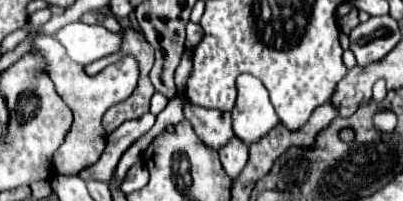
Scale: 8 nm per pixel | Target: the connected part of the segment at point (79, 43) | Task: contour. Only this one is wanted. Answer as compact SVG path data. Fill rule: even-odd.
M73 22L63 26L55 38L65 46L71 60L87 66L103 56L119 52L123 32L109 32L99 24Z

